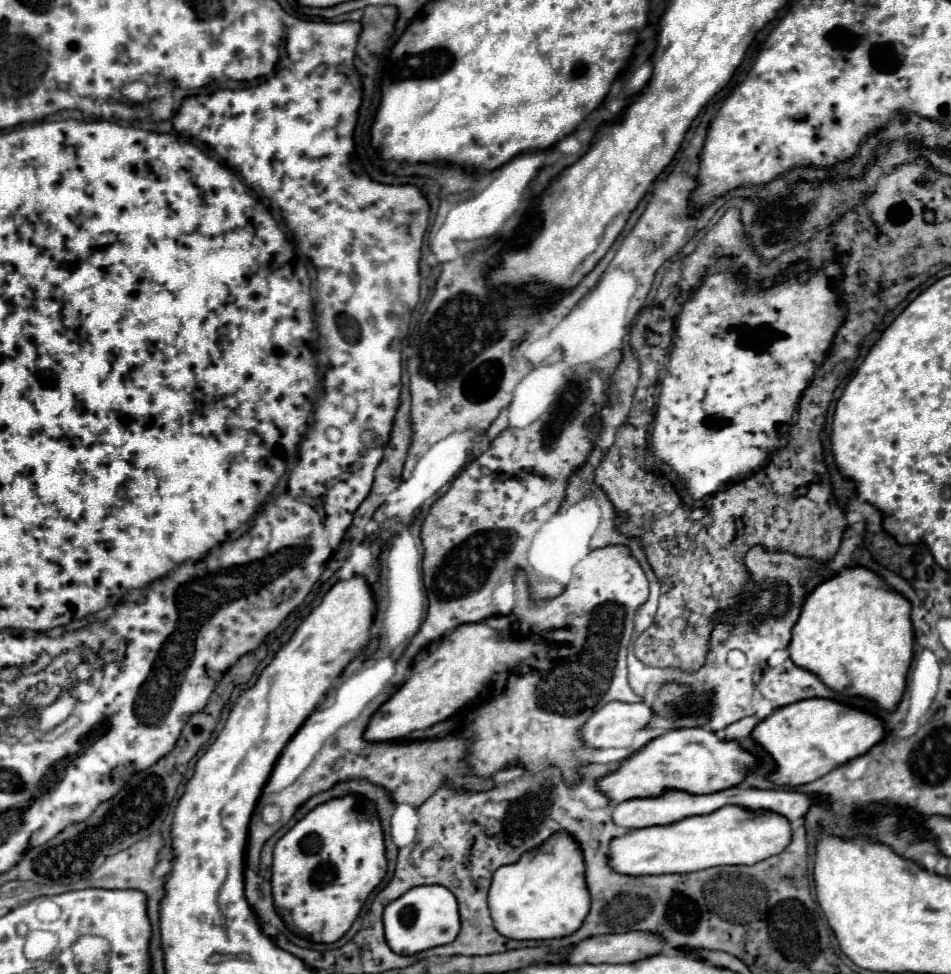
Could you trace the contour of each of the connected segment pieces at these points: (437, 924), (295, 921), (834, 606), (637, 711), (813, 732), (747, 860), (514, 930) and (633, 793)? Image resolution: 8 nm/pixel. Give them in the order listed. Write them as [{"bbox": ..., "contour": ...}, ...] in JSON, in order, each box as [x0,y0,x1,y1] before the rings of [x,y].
[{"bbox":[383,885,459,955],"contour":[[[443,885],[413,887],[399,899],[391,901],[383,911],[385,939],[391,951],[399,955],[415,955],[431,947],[453,943],[459,935],[459,911],[455,895]]]},{"bbox":[273,795,387,944],"contour":[[[343,795],[329,799],[309,811],[295,827],[291,827],[275,845],[273,855],[273,901],[279,917],[299,933],[307,934],[314,943],[332,944],[341,939],[355,923],[363,903],[387,873],[385,835],[379,817],[367,821],[361,813],[359,795]]]},{"bbox":[787,565,915,711],"contour":[[[857,565],[857,567],[847,567],[847,569],[837,571],[831,579],[819,583],[805,597],[805,603],[801,607],[799,619],[793,625],[793,635],[791,635],[791,641],[789,641],[787,649],[789,649],[789,657],[791,657],[793,663],[799,663],[799,667],[807,667],[807,671],[815,671],[815,675],[819,675],[819,679],[823,679],[823,683],[827,683],[827,687],[831,687],[831,689],[835,689],[839,693],[847,693],[847,695],[863,695],[863,697],[879,703],[881,709],[891,711],[891,709],[897,707],[897,703],[901,701],[901,695],[905,691],[907,673],[909,673],[911,661],[913,661],[913,643],[915,643],[915,635],[913,635],[913,625],[911,625],[911,603],[909,603],[909,599],[905,599],[899,591],[895,591],[893,587],[889,587],[887,581],[881,575],[877,575],[875,571]]]},{"bbox":[581,703,653,747],"contour":[[[607,703],[583,727],[581,735],[589,747],[631,747],[637,731],[645,729],[653,717],[653,709],[645,703]]]},{"bbox":[753,699,887,785],"contour":[[[803,699],[799,703],[791,703],[791,707],[779,707],[763,719],[755,731],[753,739],[767,751],[777,763],[771,779],[779,785],[803,785],[811,783],[829,771],[853,761],[877,743],[881,743],[887,735],[885,721],[877,715],[861,709],[839,703],[835,699]]]},{"bbox":[611,805,793,875],"contour":[[[727,805],[711,815],[697,815],[673,825],[657,825],[629,831],[625,837],[611,841],[611,867],[623,875],[663,875],[663,873],[693,873],[717,865],[755,865],[767,857],[779,855],[793,839],[791,823],[785,815],[767,809],[747,809],[741,805]]]},{"bbox":[489,831,589,941],"contour":[[[557,831],[535,851],[523,853],[517,863],[499,867],[491,881],[489,907],[491,901],[495,929],[507,939],[541,941],[575,933],[589,913],[589,889],[579,841],[567,831]]]},{"bbox":[599,727,759,805],"contour":[[[707,727],[675,729],[665,733],[623,761],[619,771],[599,781],[599,789],[609,797],[611,805],[627,799],[653,799],[667,791],[685,791],[689,795],[709,795],[743,783],[749,769],[757,769],[759,757],[743,749],[737,741],[719,739]]]}]

